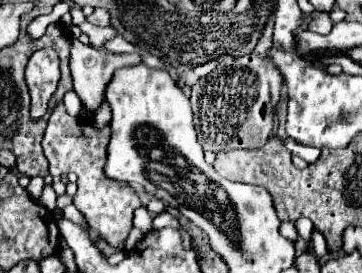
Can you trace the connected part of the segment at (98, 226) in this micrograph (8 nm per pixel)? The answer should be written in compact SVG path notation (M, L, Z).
M58 104L48 120L41 146L46 151L52 176L64 176L68 172L74 172L78 176L78 192L74 196L74 204L84 214L90 230L98 232L100 238L106 240L112 248L120 248L132 230L132 214L140 206L140 198L126 182L106 178L104 164L108 140L110 128L98 130L88 120L66 114L64 104Z

